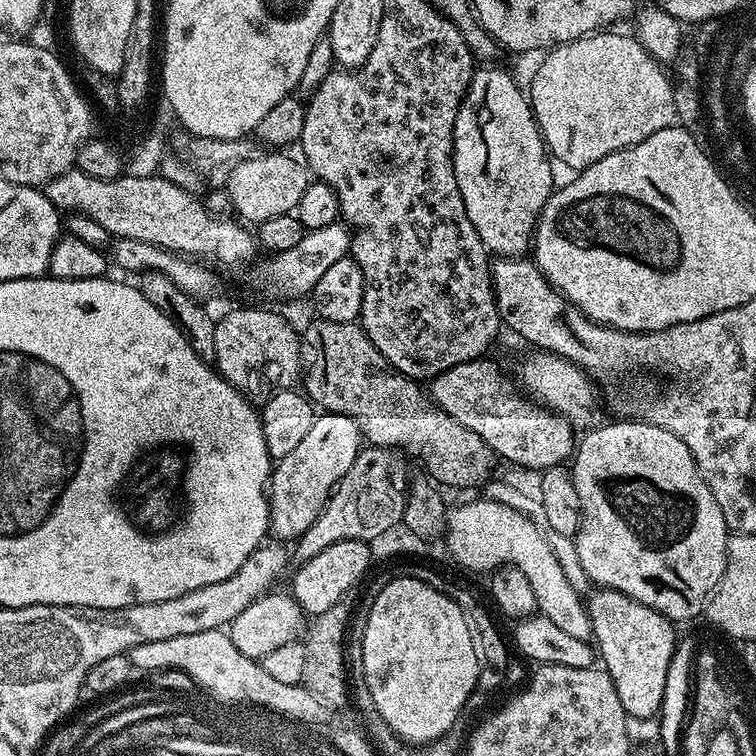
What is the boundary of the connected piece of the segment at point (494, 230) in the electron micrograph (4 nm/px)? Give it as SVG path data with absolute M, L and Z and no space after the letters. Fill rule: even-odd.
M480 66L472 73L468 93L464 95L458 118L454 122L452 165L458 190L462 190L466 214L474 230L478 230L478 238L482 238L484 247L497 257L520 258L529 251L536 231L536 219L552 197L554 164L544 146L544 139L540 137L540 127L532 114L532 106L525 89L523 92L516 85L515 78L506 69L492 67L496 66Z

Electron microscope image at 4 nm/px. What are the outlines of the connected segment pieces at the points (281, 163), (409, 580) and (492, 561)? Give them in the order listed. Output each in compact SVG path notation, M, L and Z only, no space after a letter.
M270 154L251 156L246 162L238 162L226 173L226 191L232 203L232 212L241 221L253 220L258 226L266 222L266 218L278 218L278 214L295 213L298 198L302 198L302 190L310 183L310 173L299 159L288 156L292 154Z
M404 574L397 580L392 580L376 597L372 600L372 605L368 608L368 617L364 620L364 637L360 640L360 668L365 684L369 688L370 697L374 700L374 706L378 708L378 713L390 726L390 730L396 733L403 741L411 745L423 746L439 736L447 733L452 724L461 719L460 711L464 708L464 703L475 693L478 688L480 678L480 667L478 658L474 658L474 642L470 638L470 626L466 626L466 618L462 618L462 610L446 594L426 586L426 582L416 580L410 574Z
M477 498L469 504L460 504L447 513L446 539L448 538L448 552L464 568L472 572L485 572L491 574L506 564L512 564L530 581L534 586L534 598L539 615L550 618L554 626L559 626L566 634L573 635L579 640L592 640L592 619L588 616L585 597L580 596L566 582L566 574L562 574L562 566L558 566L558 558L554 558L554 550L548 545L548 536L542 531L541 525L536 524L528 516L524 516L518 510L506 506L502 502L494 502Z

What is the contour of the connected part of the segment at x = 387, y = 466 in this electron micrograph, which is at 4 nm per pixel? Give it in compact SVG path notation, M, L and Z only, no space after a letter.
M361 447L360 453L354 458L354 466L350 466L350 470L346 470L343 478L336 483L336 489L330 494L316 521L298 537L296 552L294 548L295 559L297 556L297 561L303 562L314 558L314 554L322 554L322 550L326 550L326 546L334 546L334 542L371 542L378 534L385 533L390 526L402 521L410 489L408 464L403 458L392 447Z

